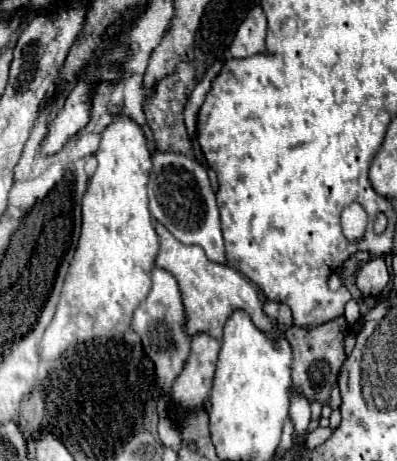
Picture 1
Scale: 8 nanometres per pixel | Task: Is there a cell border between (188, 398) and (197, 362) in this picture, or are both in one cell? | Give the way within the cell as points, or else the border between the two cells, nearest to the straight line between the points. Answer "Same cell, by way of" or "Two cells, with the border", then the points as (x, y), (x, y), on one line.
Same cell, by way of (195, 380)

